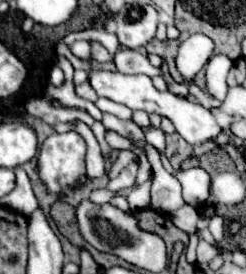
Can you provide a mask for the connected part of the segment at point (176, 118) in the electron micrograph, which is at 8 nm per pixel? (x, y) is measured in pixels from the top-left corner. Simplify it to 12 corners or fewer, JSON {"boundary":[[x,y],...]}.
{"boundary":[[91,71],[99,97],[171,119],[191,145],[221,133],[209,109],[147,75]]}

